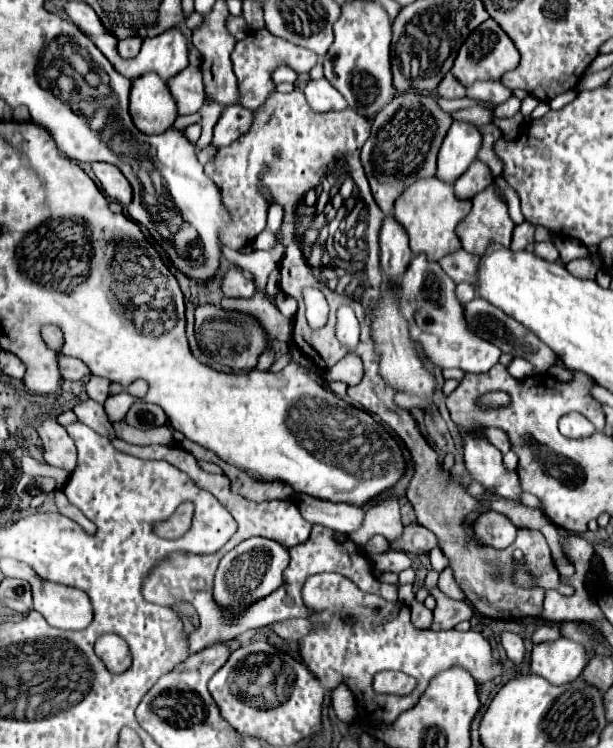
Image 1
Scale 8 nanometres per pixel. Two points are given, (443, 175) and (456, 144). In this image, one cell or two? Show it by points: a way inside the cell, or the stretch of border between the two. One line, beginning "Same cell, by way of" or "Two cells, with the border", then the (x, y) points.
Same cell, by way of (453, 160)

